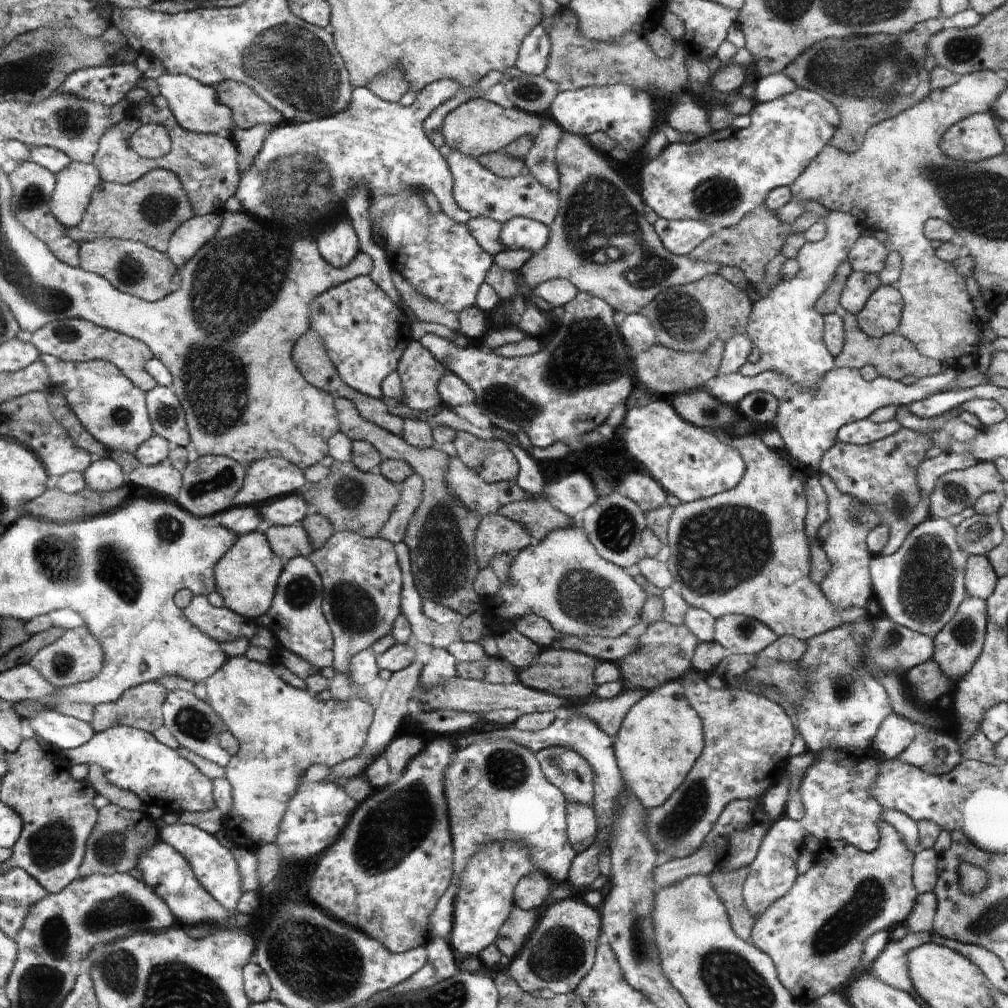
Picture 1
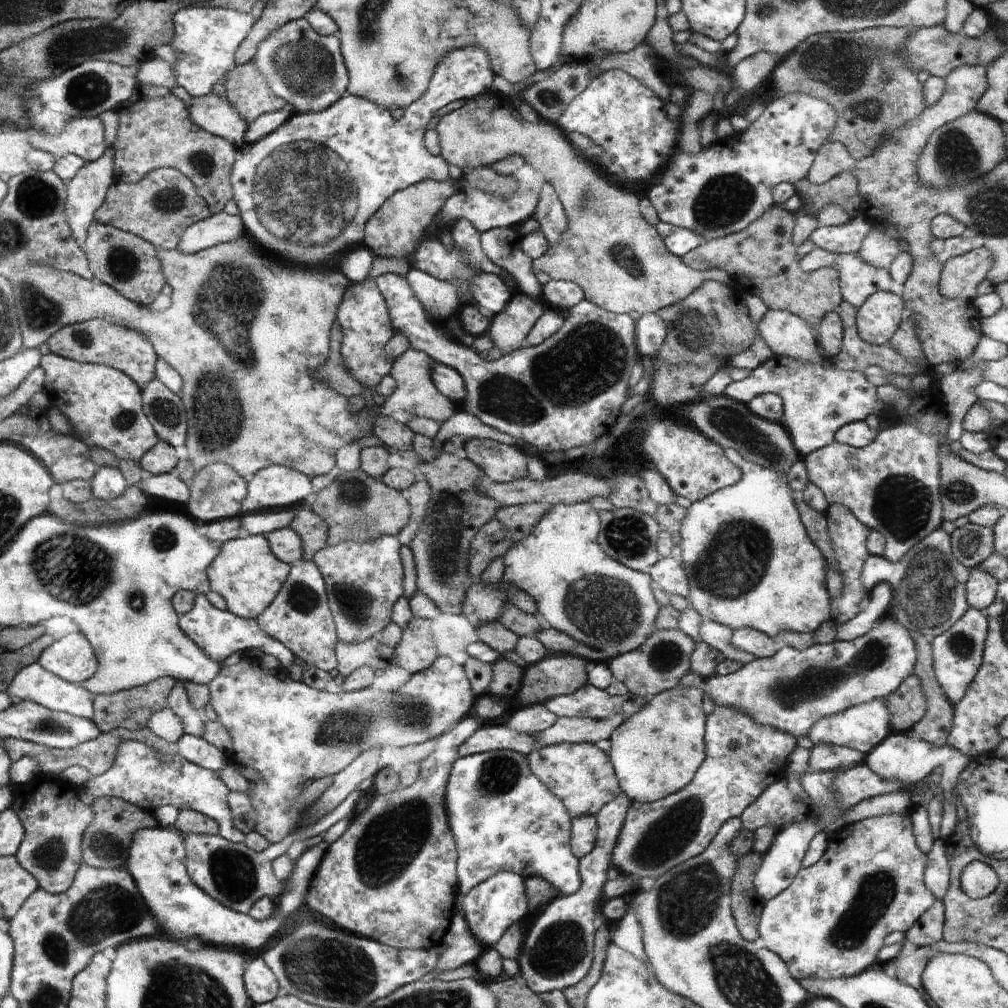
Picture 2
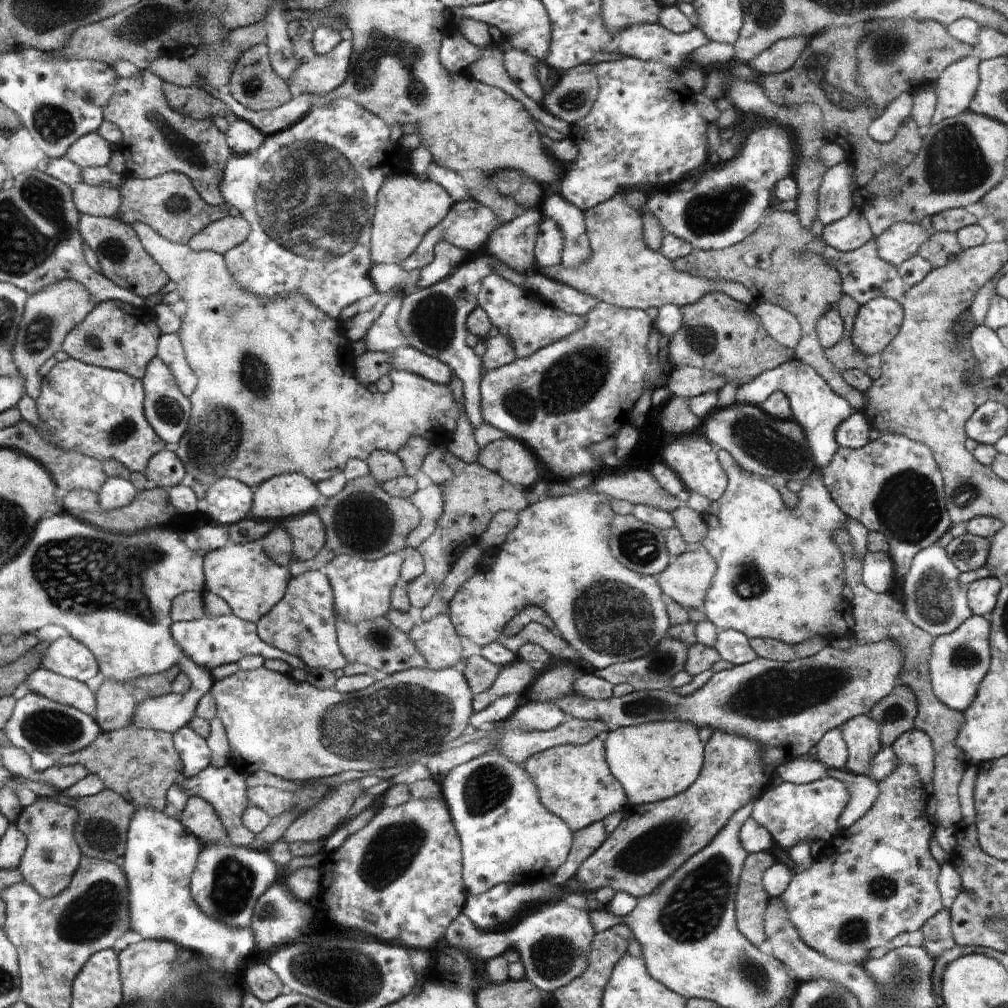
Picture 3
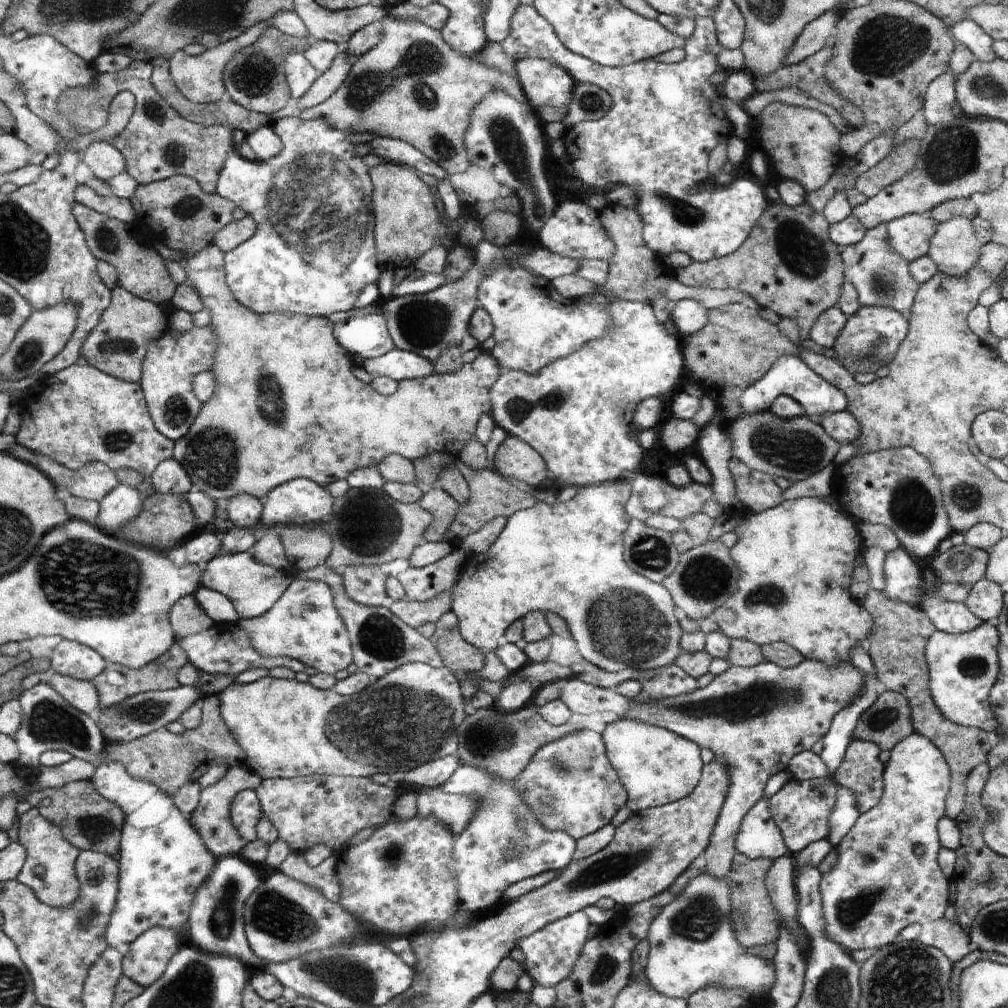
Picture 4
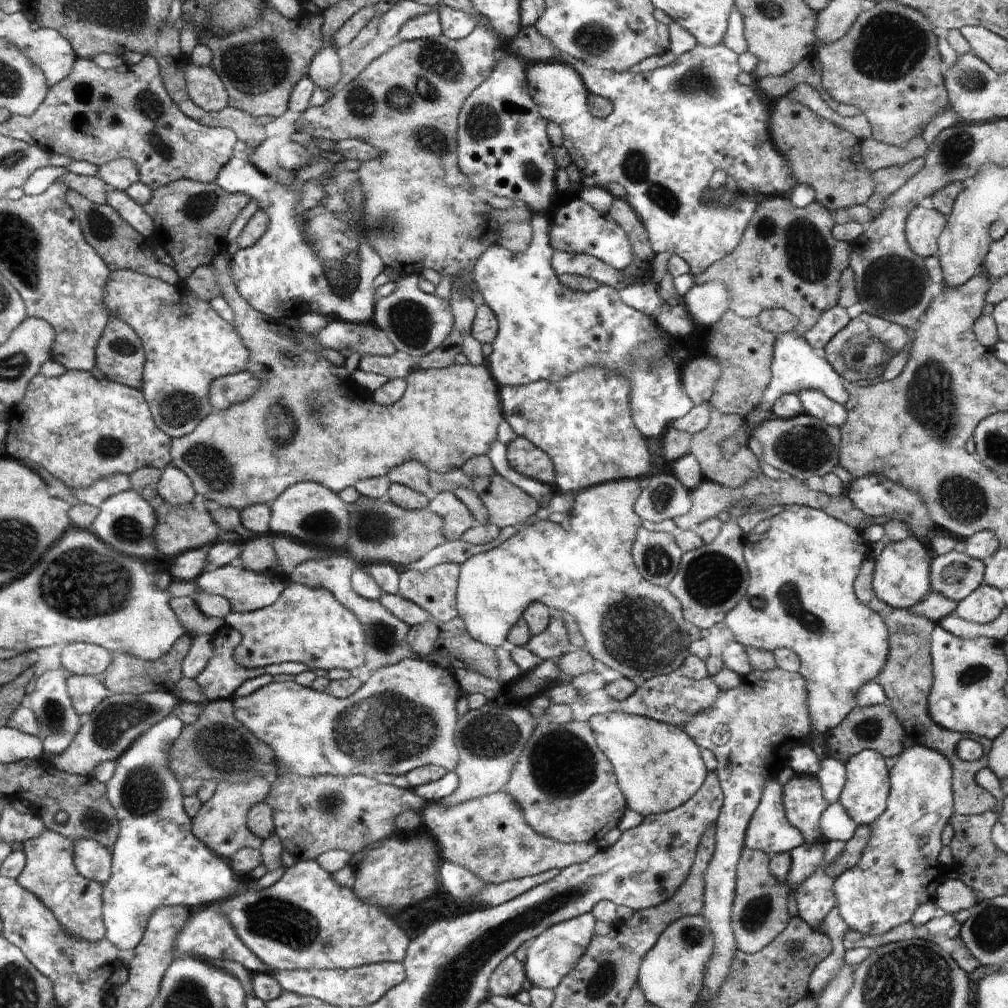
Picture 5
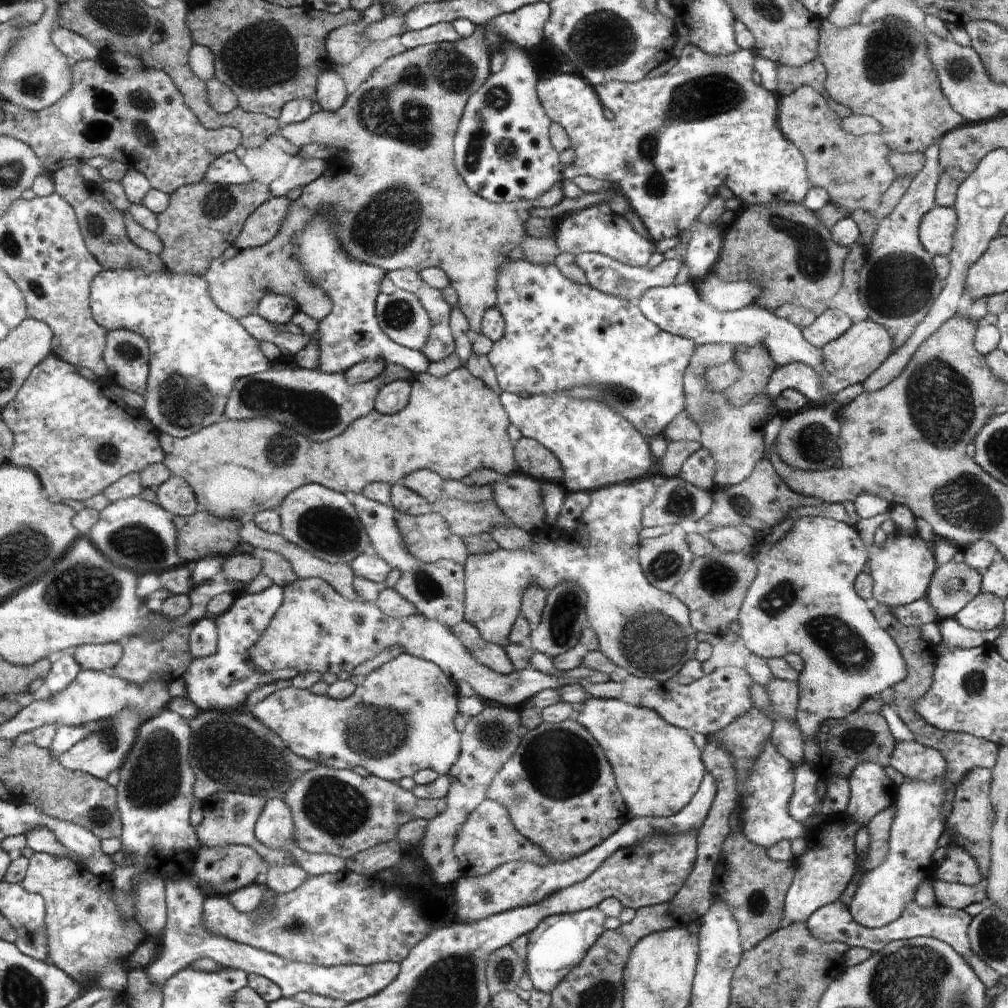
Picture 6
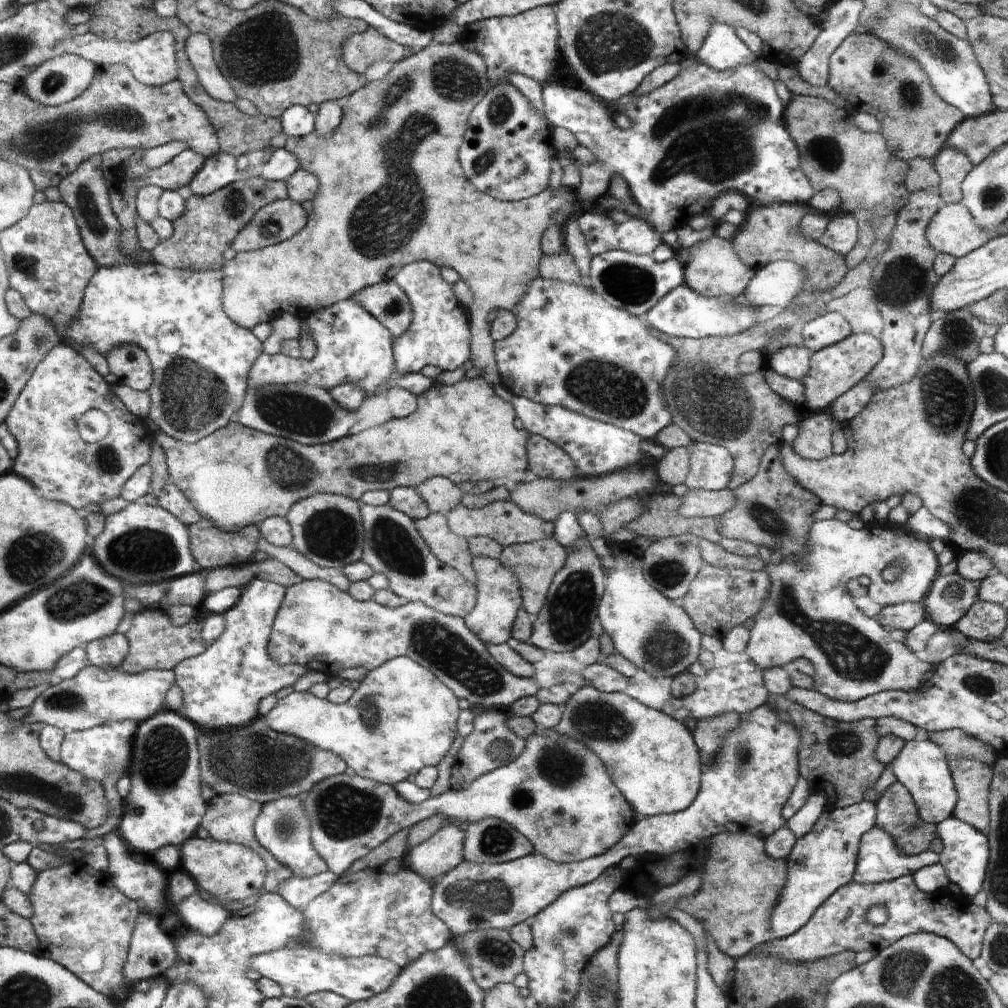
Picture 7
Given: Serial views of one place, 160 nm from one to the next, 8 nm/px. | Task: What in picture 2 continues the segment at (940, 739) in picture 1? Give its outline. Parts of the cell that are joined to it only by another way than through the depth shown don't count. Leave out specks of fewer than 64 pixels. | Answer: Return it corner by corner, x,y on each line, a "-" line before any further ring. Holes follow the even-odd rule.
890,732
890,736
882,744
872,749
865,755
864,764
877,775
882,776
888,783
899,783
906,788
914,787
922,783
929,775
942,768
944,779
944,792
950,794
952,788
958,784
960,773
966,768
971,758
963,755
959,750
946,744
943,747
931,745
922,739
915,739
910,733

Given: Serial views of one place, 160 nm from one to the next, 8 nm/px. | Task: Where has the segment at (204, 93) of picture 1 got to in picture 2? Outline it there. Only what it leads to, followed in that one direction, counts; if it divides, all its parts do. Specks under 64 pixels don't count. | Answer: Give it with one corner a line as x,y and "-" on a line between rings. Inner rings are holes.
208,93
203,97
194,98
194,106
190,109
191,119
199,126
203,127
210,134
228,139
231,143
246,147
245,134
247,131
247,122
232,108
228,101
221,100
213,93

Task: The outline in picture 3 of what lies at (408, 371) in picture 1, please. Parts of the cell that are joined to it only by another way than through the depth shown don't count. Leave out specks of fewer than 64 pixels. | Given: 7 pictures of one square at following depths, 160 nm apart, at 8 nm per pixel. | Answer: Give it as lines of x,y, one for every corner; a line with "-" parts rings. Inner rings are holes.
142,223
134,224
134,226
142,239
144,250
147,250
147,253
152,255
152,258
168,273
168,276
176,283
176,291
180,299
187,303
186,312
181,318
181,327
176,333
179,334
186,362
197,376
197,387
188,397
191,399
190,425
187,432
183,434
182,440
172,448
183,461
183,465
187,467
188,476
192,476
196,482
200,482
208,488
219,478
236,478
240,482
248,482
248,486
254,490
264,480
268,480
276,474
282,474
282,472
302,472
304,475
308,474
307,477
312,479
312,482
322,482
334,477
336,473
343,472
347,462
351,459
366,461
375,450
396,453
415,436
426,439
434,446
446,448
447,442
456,429
458,416
460,416
460,404
454,399
449,384
438,384
422,378
420,375
392,368
388,374
392,377
393,387
385,393
372,393
359,379
355,378
352,347
349,346
341,321
328,316
306,295
298,293
287,299
280,297
269,299
264,295
257,295
254,291
244,290
231,271
228,270
226,258
220,253
209,250
195,251
188,245
173,243
160,236
151,226
-
68,279
38,294
30,295
27,312
15,348
15,361
27,382
27,393
38,402
43,393
44,377
40,369
56,352
64,350
67,336
87,320
88,315
98,306
84,283

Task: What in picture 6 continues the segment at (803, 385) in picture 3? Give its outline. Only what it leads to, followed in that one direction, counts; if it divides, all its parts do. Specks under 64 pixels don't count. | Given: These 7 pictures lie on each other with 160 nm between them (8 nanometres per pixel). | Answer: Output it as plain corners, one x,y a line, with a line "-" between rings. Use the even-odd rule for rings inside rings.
687,282
681,285
672,284
647,289
637,305
648,319
656,323
656,326
670,334
692,339
696,347
726,343
747,347
762,344
766,346
778,367
788,363
804,363
819,372
819,368
823,365
821,349
804,338
802,328
792,324
788,319
773,315
768,307
758,303
743,306
735,311
719,311
702,300
695,283

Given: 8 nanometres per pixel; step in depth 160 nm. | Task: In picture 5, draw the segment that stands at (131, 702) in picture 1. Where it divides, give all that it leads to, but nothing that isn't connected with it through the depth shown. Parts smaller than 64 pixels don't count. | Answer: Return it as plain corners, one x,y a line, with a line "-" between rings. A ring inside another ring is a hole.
187,633
182,635
168,652
153,661
141,659
135,654
117,653
110,668
99,676
100,680
106,683
106,686
109,686
114,694
130,693
141,695
144,693
170,692
175,684
183,678
181,664
192,646
192,641
192,636

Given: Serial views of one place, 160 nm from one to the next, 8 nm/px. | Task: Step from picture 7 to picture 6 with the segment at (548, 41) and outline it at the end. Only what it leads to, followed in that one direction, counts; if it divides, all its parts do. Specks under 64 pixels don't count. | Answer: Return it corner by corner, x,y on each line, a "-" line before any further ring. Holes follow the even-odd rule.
530,3
524,5
511,13
502,13
500,16
491,20
491,27
486,28
486,38
490,44
490,54
495,51
501,51
503,43
512,43
515,47
522,50
528,50
533,46
538,46
542,39
544,40
544,25
551,18
551,6
549,3

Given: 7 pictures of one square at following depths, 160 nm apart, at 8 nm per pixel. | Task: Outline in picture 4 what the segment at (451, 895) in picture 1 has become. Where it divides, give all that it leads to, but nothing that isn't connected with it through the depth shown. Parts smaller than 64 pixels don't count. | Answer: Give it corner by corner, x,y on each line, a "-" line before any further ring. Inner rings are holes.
460,764
438,788
446,794
476,793
483,798
475,819
455,840
452,874
458,886
462,913
478,915
503,899
503,894
515,882
549,870
562,870
571,864
578,842
564,831
548,831
544,828
519,794
515,779
509,781

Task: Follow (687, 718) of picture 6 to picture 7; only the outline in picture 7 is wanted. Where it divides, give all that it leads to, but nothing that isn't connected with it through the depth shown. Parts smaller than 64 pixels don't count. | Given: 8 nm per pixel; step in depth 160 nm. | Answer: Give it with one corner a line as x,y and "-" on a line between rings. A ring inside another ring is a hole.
734,664
734,668
716,668
708,672
690,696
672,700
672,704
668,704
668,708
664,708
663,713
671,715
680,722
684,722
687,718
694,719
696,722
710,720
732,710
738,715
748,714
763,706
768,700
768,694
760,668
756,668
754,664
750,668
746,668
746,664

